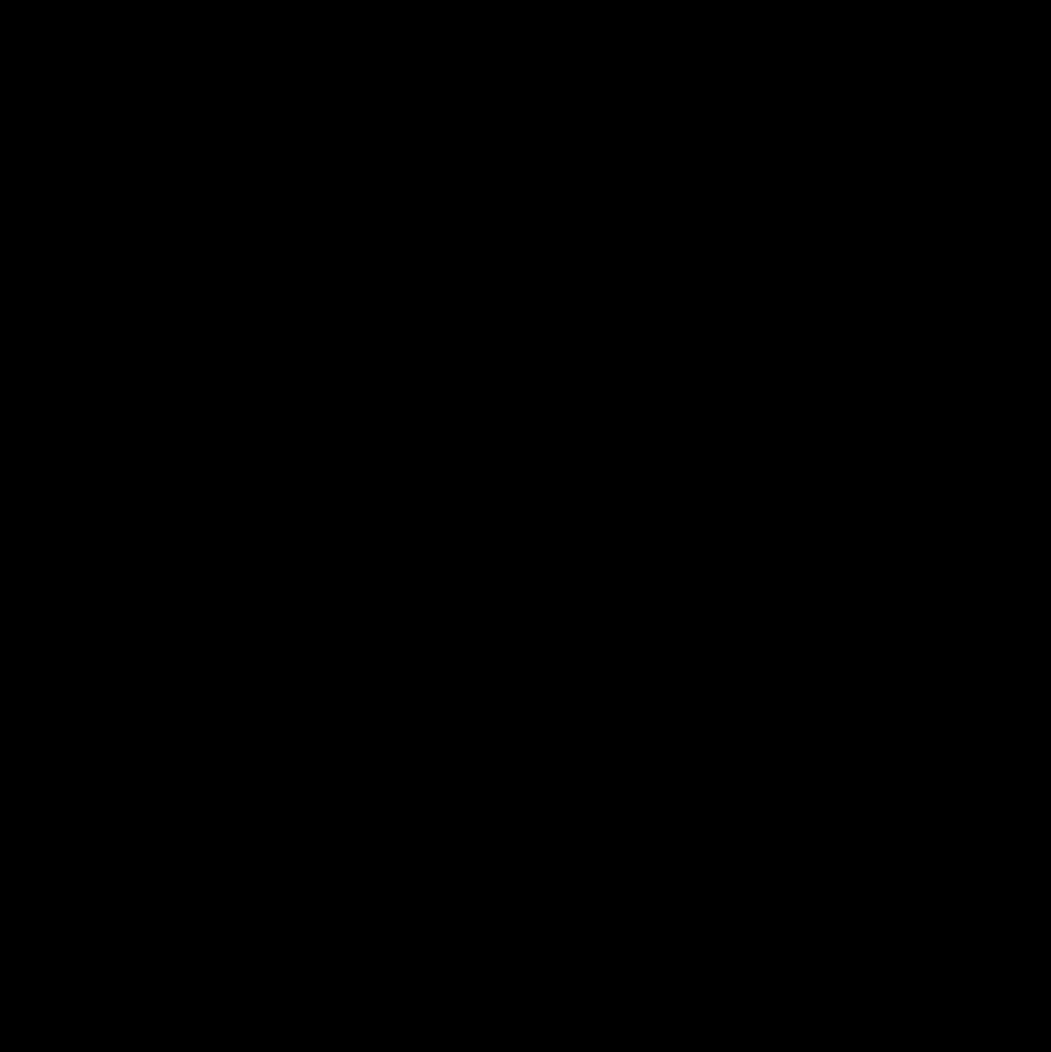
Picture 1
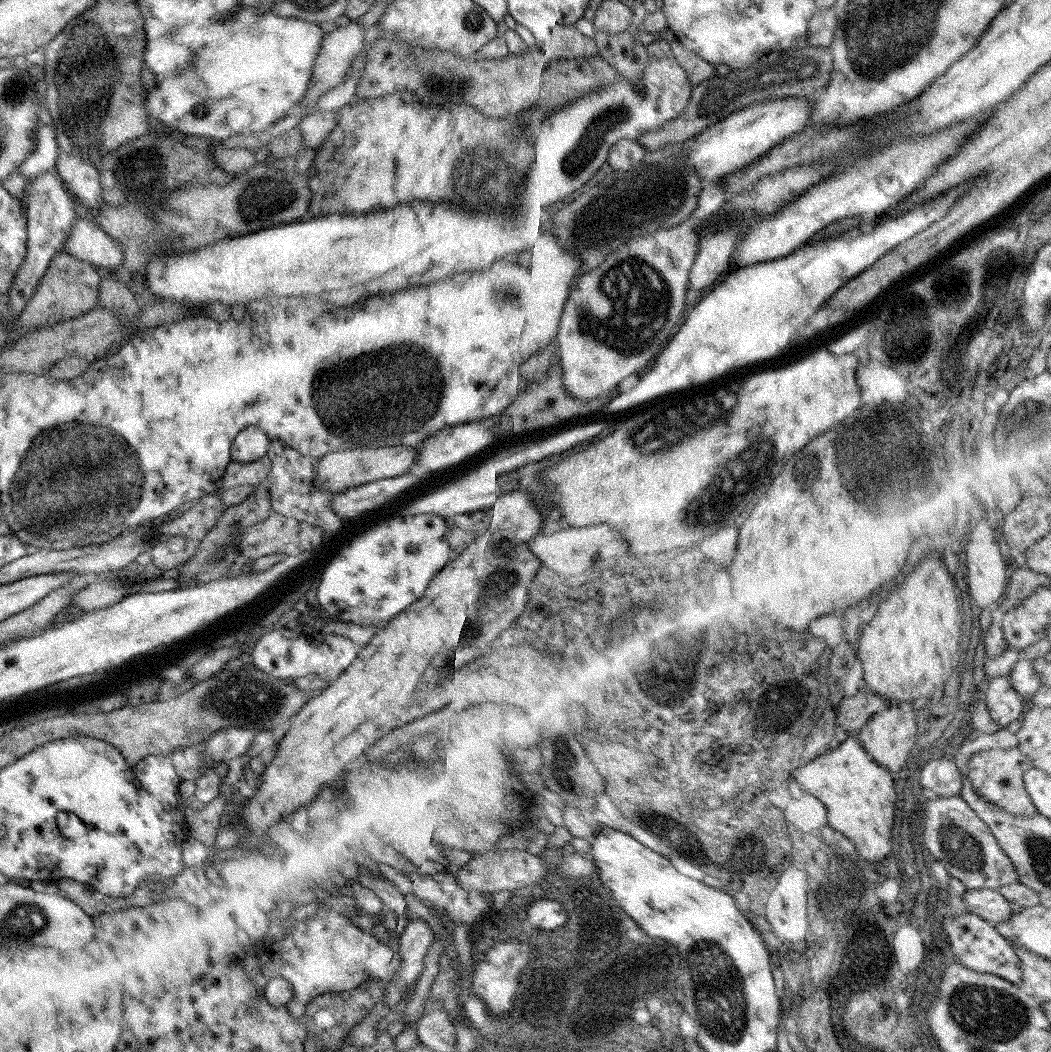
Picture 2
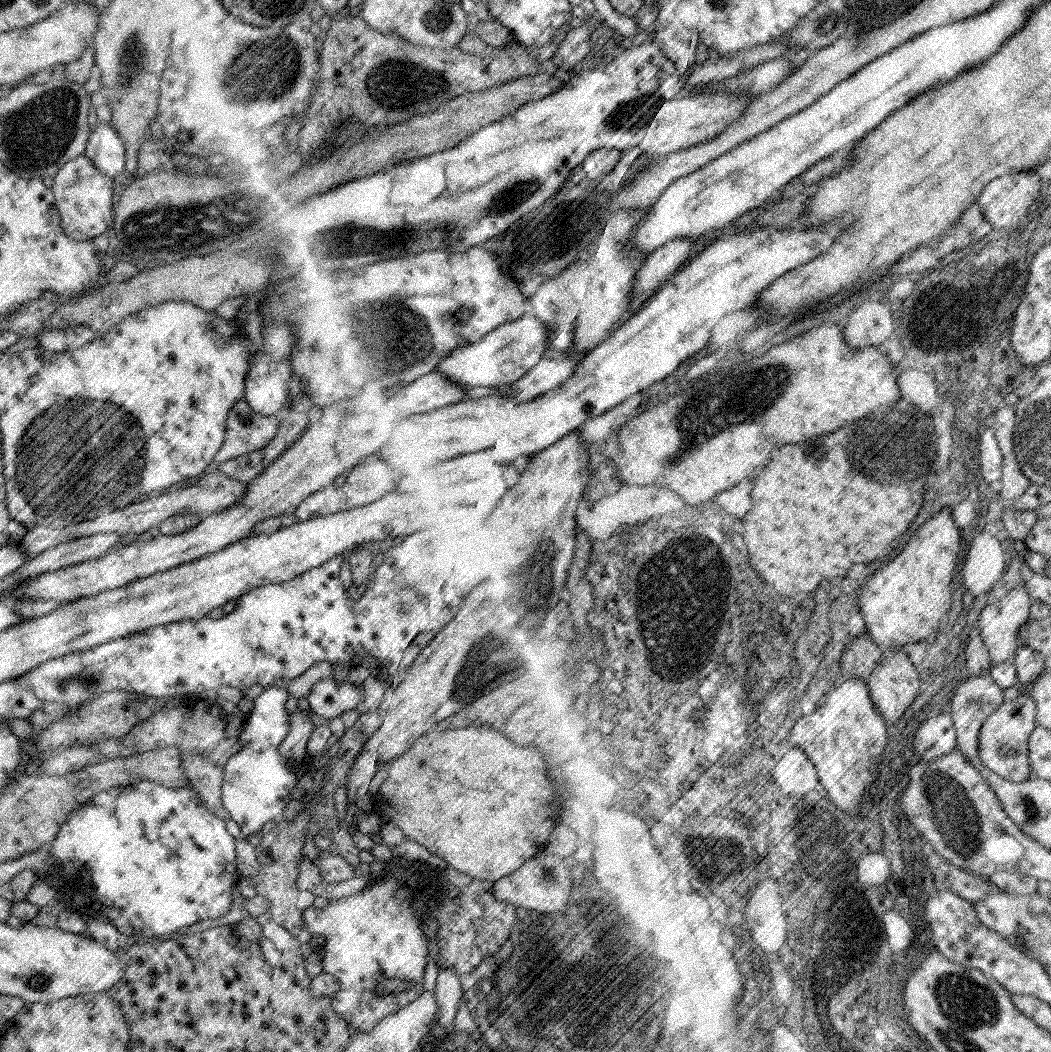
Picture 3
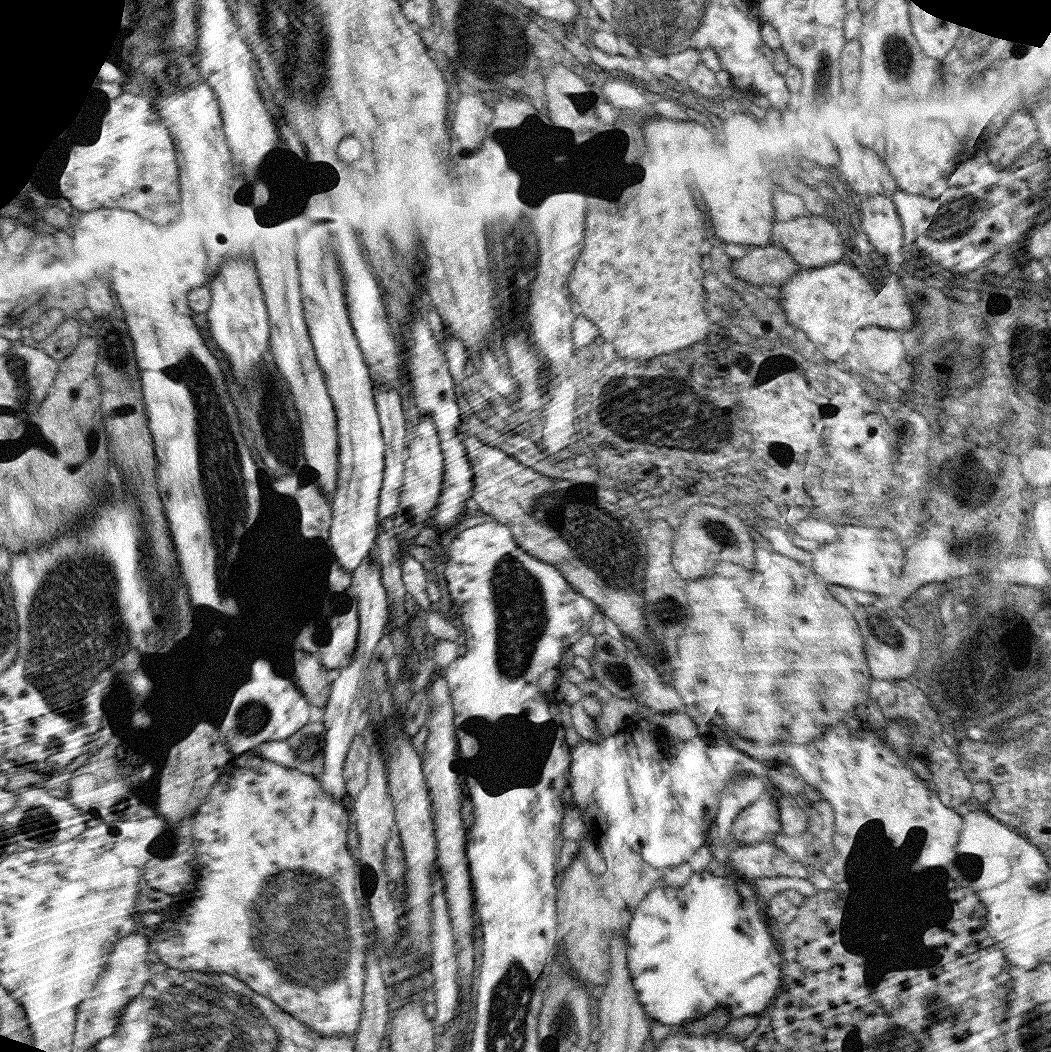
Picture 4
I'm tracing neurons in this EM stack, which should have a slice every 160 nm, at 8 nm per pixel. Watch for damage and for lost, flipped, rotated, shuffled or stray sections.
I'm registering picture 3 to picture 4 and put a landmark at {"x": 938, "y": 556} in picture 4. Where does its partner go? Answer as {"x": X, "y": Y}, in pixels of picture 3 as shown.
{"x": 643, "y": 873}

